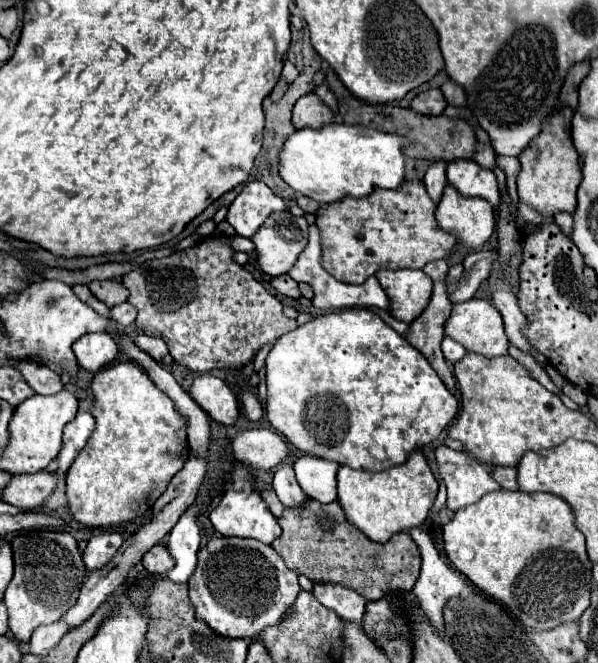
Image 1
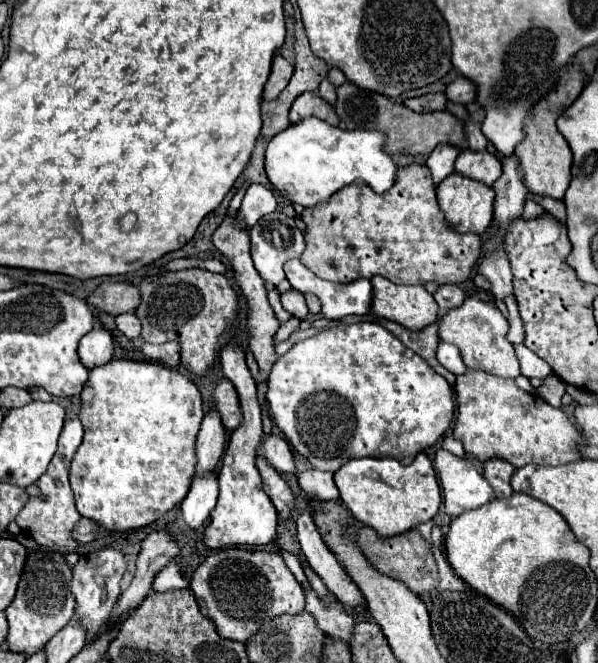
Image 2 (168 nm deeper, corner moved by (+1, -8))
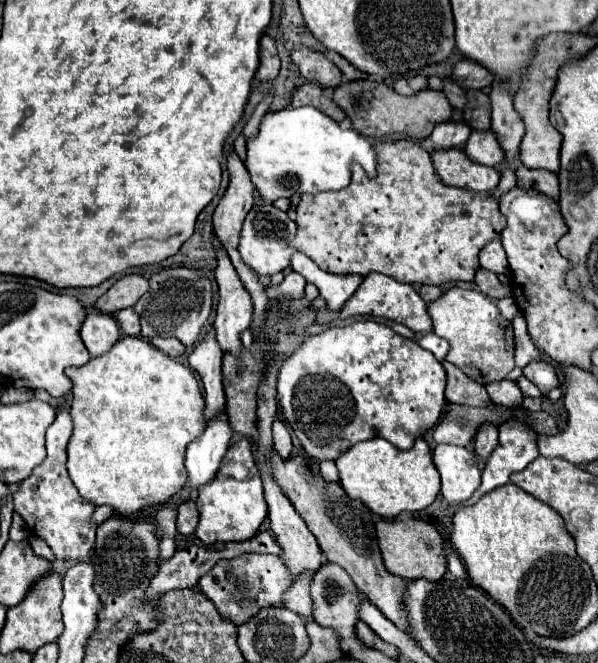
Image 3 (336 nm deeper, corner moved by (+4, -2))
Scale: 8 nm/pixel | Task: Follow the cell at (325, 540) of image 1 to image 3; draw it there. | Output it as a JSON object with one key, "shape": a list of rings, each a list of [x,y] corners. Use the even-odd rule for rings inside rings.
{"shape":[[[396,518],[396,520],[378,520],[376,522],[376,538],[382,552],[384,566],[390,574],[396,574],[404,580],[430,580],[438,582],[446,572],[446,556],[444,556],[444,542],[438,530],[422,522],[418,518]]]}

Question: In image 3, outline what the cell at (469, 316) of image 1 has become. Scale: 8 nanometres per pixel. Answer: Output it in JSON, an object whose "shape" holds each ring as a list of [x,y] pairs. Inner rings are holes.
{"shape":[[[454,286],[454,288],[450,288],[446,294],[442,294],[440,296],[440,300],[434,300],[434,302],[430,302],[428,304],[428,314],[430,314],[430,318],[432,318],[432,322],[434,322],[434,334],[436,336],[440,336],[440,338],[446,338],[448,342],[450,342],[450,352],[448,352],[448,356],[446,356],[446,360],[448,362],[452,362],[452,364],[456,364],[464,374],[468,374],[470,376],[470,368],[476,368],[478,372],[480,372],[480,376],[482,378],[476,378],[476,380],[480,380],[480,384],[488,384],[488,382],[494,382],[494,380],[500,380],[500,378],[506,378],[512,370],[514,370],[514,334],[512,334],[512,326],[510,326],[510,322],[502,316],[502,312],[498,310],[498,306],[486,296],[486,294],[482,294],[480,290],[470,290],[470,288],[458,288],[458,286]]]}

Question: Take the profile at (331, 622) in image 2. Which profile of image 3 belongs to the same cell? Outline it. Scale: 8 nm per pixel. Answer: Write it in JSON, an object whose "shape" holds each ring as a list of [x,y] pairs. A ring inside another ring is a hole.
{"shape":[[[308,572],[300,574],[294,580],[292,588],[288,590],[288,596],[284,596],[284,606],[288,606],[292,612],[296,612],[296,614],[300,614],[304,618],[312,616],[312,610],[314,610],[314,600],[310,596],[312,578],[314,578],[312,572],[310,574]]]}

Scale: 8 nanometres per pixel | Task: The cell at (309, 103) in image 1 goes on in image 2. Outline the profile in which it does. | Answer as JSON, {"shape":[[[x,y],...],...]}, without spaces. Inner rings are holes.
{"shape":[[[313,92],[301,94],[293,102],[291,112],[289,112],[291,122],[299,122],[301,118],[307,118],[307,116],[315,116],[315,118],[331,124],[331,126],[339,126],[339,118],[337,118],[333,106],[323,102],[323,98],[319,98],[319,94],[313,94]]]}

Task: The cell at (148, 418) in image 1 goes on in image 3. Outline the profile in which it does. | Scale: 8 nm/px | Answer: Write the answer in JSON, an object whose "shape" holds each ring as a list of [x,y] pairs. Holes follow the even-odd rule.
{"shape":[[[124,336],[122,340],[118,340],[112,346],[112,350],[108,354],[92,358],[90,362],[86,362],[84,366],[78,366],[78,368],[66,368],[66,376],[74,384],[74,388],[72,388],[74,400],[72,400],[72,408],[70,408],[70,414],[72,414],[72,420],[74,420],[74,434],[72,434],[70,444],[68,444],[68,464],[66,464],[66,468],[68,468],[68,474],[70,474],[78,494],[86,502],[90,502],[94,506],[110,506],[110,508],[114,508],[116,514],[130,516],[130,514],[134,514],[138,510],[166,504],[178,490],[184,488],[184,484],[186,484],[186,472],[184,472],[186,448],[188,448],[190,442],[194,442],[204,432],[204,420],[200,420],[202,410],[204,410],[204,398],[202,398],[202,392],[200,392],[198,380],[194,378],[190,368],[182,366],[180,362],[176,362],[170,356],[166,356],[164,352],[152,348],[152,344],[148,340],[144,340],[144,338]]]}

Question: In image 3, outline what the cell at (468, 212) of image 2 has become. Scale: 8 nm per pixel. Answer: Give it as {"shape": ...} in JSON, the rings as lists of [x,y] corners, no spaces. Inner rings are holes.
{"shape":[[[450,148],[448,152],[434,152],[432,162],[440,180],[446,186],[486,194],[492,192],[500,182],[500,174],[496,172],[496,168],[470,162],[462,152],[462,148]]]}

